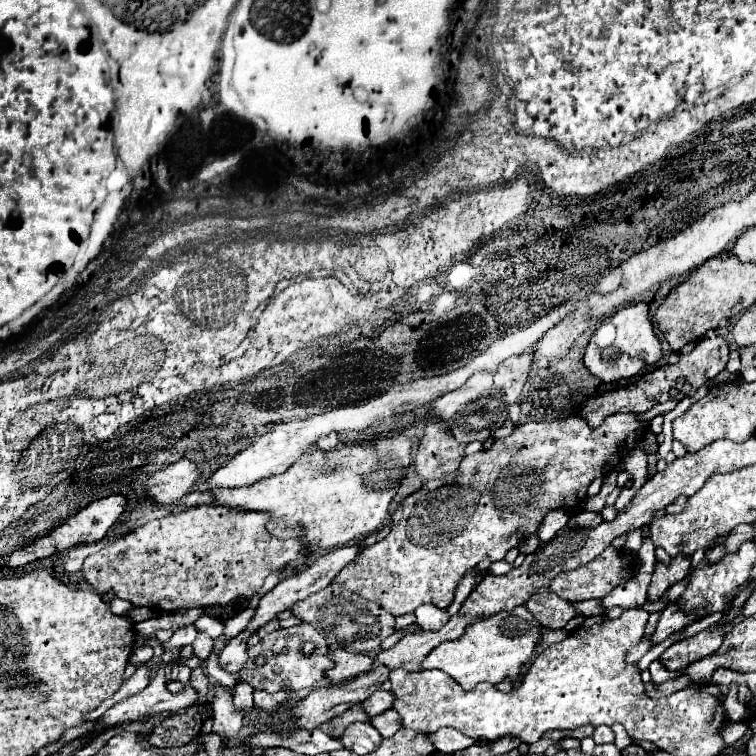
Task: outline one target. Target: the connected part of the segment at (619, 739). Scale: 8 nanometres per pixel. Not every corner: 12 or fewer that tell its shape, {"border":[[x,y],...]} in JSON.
{"border":[[615,723],[611,728],[615,734],[614,744],[620,750],[629,744],[649,742],[629,738],[621,724]]}

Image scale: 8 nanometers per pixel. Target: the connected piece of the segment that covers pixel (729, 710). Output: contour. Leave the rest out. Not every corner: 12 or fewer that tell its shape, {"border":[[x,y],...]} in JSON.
{"border":[[729,686],[723,702],[731,722],[745,720],[745,706],[737,702],[737,686]]}

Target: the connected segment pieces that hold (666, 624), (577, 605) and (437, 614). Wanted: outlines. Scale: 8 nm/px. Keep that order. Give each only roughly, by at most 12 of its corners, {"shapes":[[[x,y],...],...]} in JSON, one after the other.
{"shapes":[[[675,606],[661,612],[651,644],[663,642],[673,632],[685,630],[693,618]],[[601,600],[571,602],[583,616],[605,614]],[[431,604],[415,610],[417,624],[423,630],[439,630],[449,614]]]}

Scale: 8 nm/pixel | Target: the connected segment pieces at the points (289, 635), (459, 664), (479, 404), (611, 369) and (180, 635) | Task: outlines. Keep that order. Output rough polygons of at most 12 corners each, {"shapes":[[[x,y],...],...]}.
{"shapes":[[[309,624],[249,646],[243,682],[267,692],[325,680],[329,646]],[[525,606],[471,622],[421,668],[465,690],[517,680],[539,644]],[[529,350],[435,400],[465,444],[507,420],[531,372]],[[649,304],[617,310],[583,362],[603,382],[633,380],[661,358]],[[185,626],[177,630],[163,650],[193,644],[197,628]]]}

